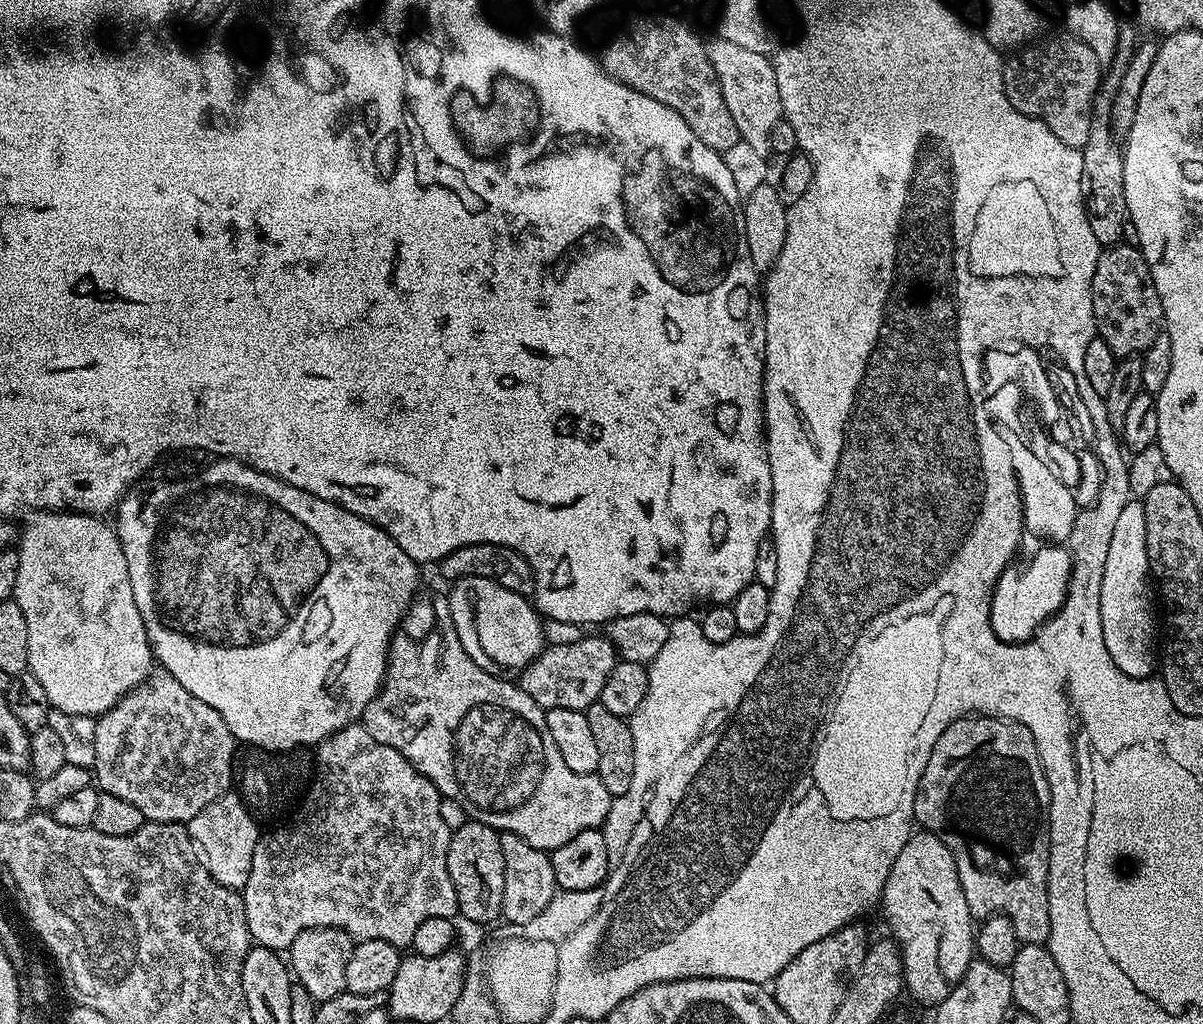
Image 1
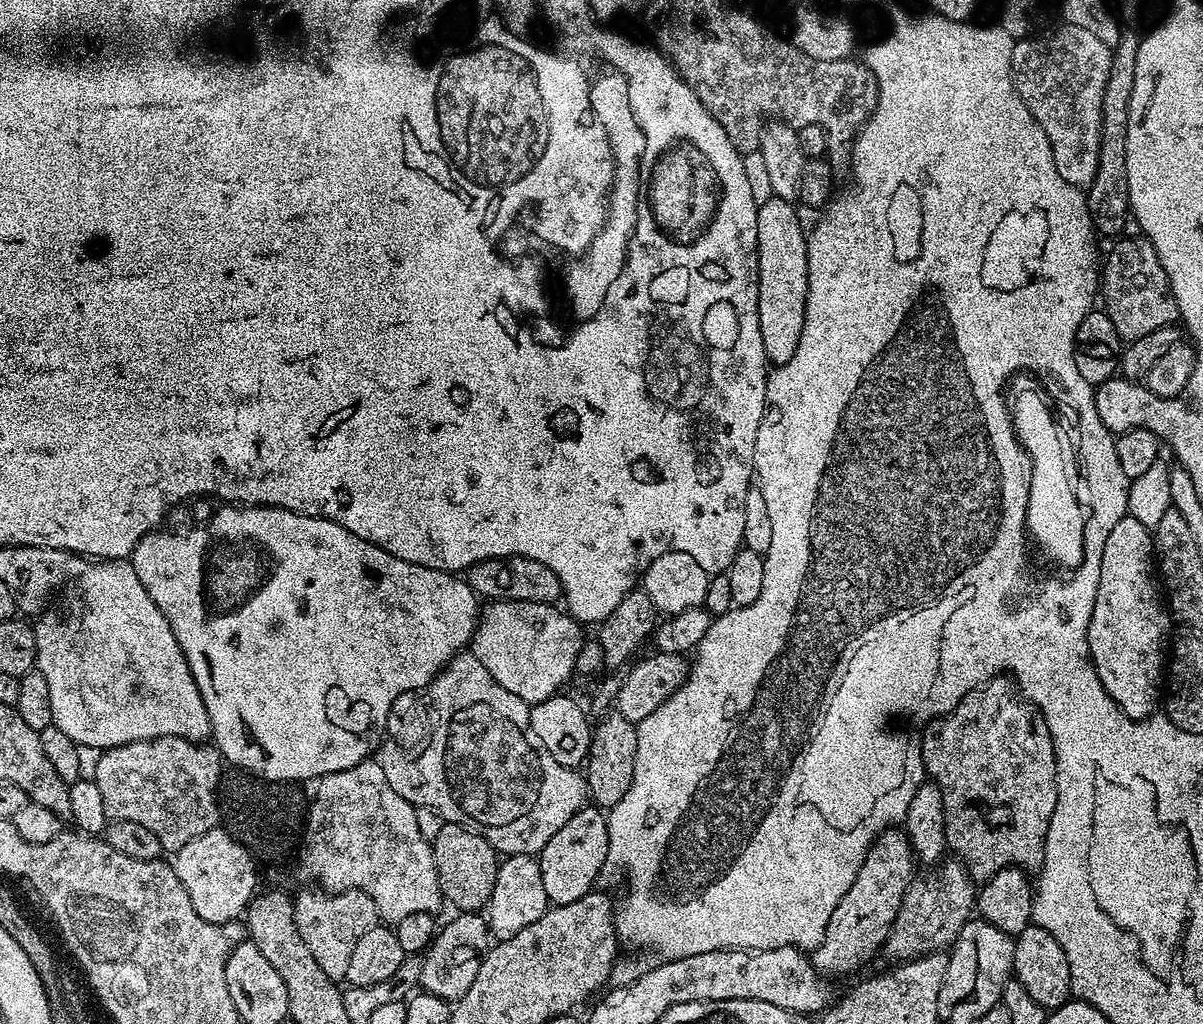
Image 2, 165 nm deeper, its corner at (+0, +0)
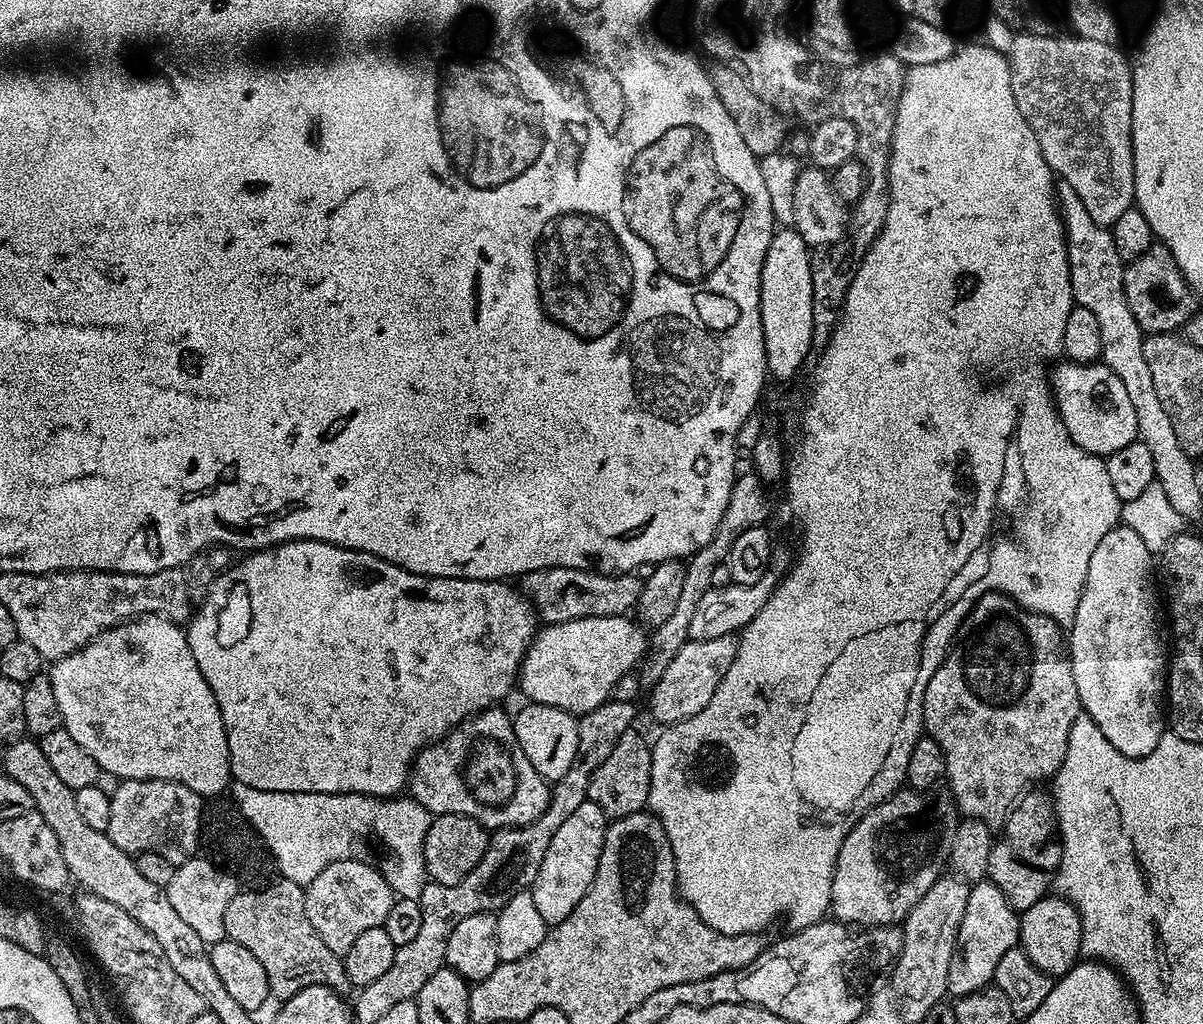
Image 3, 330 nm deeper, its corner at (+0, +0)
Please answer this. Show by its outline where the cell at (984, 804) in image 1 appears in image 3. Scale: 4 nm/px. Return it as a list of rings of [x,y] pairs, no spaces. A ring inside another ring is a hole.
[[[988,592],[982,599],[976,601],[976,605],[972,607],[967,618],[961,622],[954,640],[955,647],[945,656],[938,666],[938,670],[934,670],[934,678],[930,678],[924,691],[922,728],[934,742],[938,742],[942,746],[942,754],[946,758],[946,770],[944,771],[946,784],[949,784],[947,787],[950,789],[952,799],[956,801],[961,817],[980,820],[989,826],[1000,826],[1007,820],[1008,813],[1012,811],[1016,801],[1024,795],[1029,786],[1039,785],[1036,784],[1039,780],[1051,781],[1055,777],[1056,771],[1062,766],[1062,762],[1066,758],[1066,746],[1072,724],[1082,714],[1078,686],[1074,686],[1074,674],[1069,657],[1062,651],[1061,625],[1055,624],[1050,618],[1039,616],[1036,612],[1029,612],[1028,609],[1020,607],[1012,597],[1004,595],[1003,592]]]

